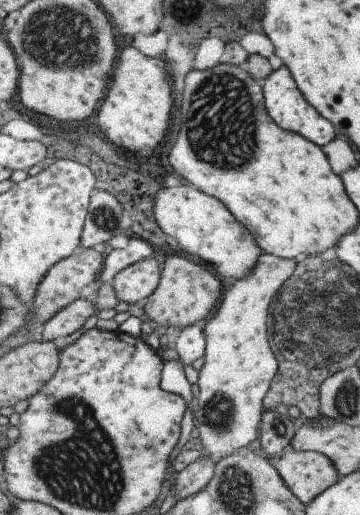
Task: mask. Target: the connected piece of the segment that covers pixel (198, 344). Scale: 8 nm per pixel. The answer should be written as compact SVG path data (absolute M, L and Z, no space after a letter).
M191 325L179 331L174 350L183 365L193 366L197 359L206 355L206 336L204 326Z

